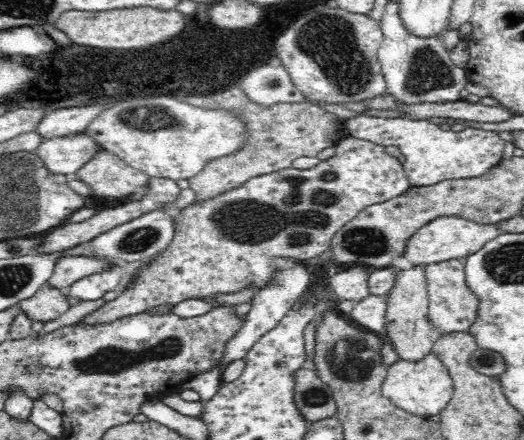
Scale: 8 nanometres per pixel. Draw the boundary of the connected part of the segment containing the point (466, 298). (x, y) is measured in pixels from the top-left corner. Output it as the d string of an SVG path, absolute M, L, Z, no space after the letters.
M446 260L440 264L426 265L426 287L430 306L430 323L442 334L467 332L477 318L478 299L465 282L463 260Z

